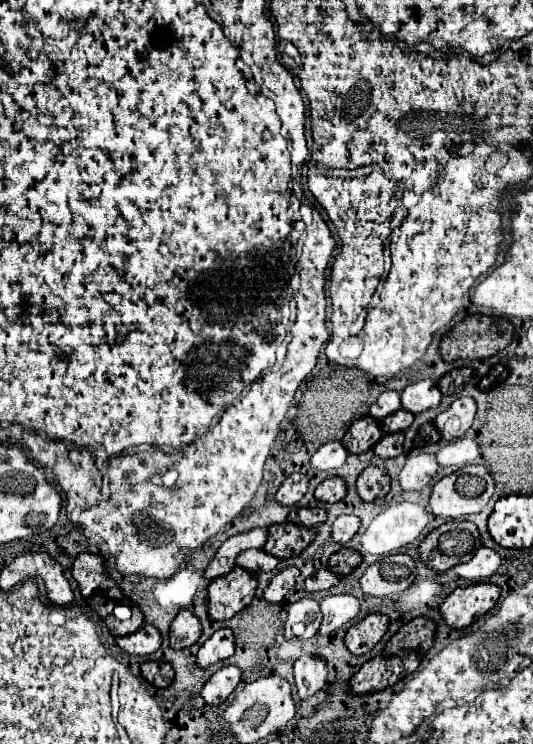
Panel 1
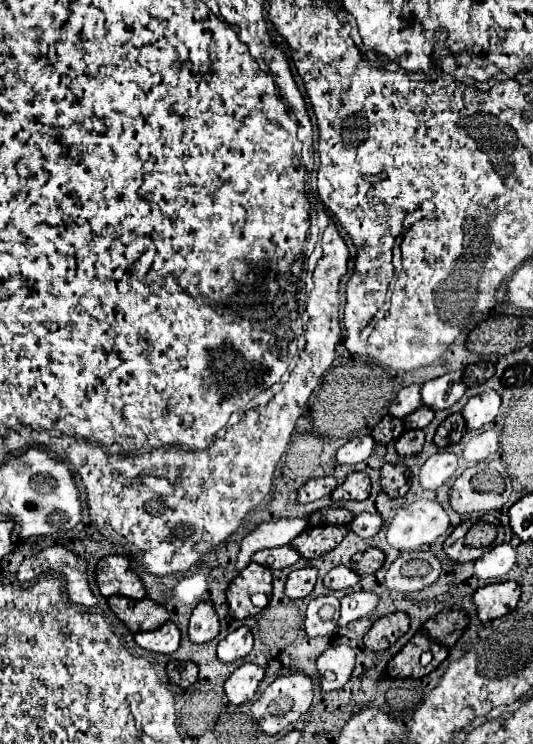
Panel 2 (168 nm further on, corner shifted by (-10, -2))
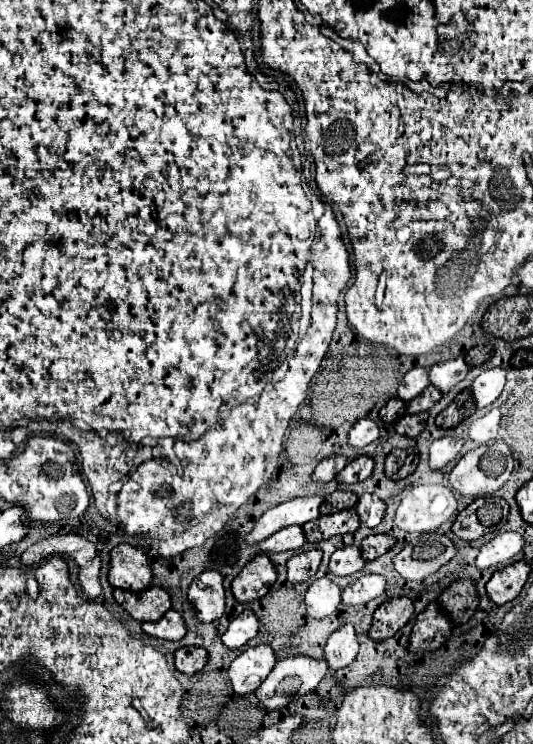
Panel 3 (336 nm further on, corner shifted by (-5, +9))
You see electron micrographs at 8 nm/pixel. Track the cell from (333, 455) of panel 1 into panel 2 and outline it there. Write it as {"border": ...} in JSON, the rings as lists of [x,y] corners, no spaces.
{"border":[[[371,436],[351,438],[345,446],[339,448],[337,462],[339,464],[359,464],[373,454],[373,448],[375,448],[375,440]]]}

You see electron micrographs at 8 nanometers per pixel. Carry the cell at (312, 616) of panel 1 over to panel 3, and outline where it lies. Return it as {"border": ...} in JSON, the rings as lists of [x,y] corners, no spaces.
{"border":[[[316,579],[306,591],[306,609],[312,619],[332,615],[340,605],[340,587],[330,579]]]}

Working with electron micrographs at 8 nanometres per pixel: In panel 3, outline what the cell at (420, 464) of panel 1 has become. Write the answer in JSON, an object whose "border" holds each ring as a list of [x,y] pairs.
{"border":[[[442,437],[430,445],[428,451],[428,463],[430,469],[442,469],[446,463],[456,459],[456,455],[462,449],[462,439],[460,437]]]}

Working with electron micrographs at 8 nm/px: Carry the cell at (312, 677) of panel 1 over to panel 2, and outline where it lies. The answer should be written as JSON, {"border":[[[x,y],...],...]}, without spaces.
{"border":[[[347,644],[331,646],[319,656],[317,668],[321,674],[321,690],[323,692],[339,690],[343,684],[347,684],[347,680],[353,674],[355,650]]]}

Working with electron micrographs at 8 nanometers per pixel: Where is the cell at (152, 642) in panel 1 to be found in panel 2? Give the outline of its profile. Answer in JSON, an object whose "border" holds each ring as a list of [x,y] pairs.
{"border":[[[167,622],[159,630],[137,632],[135,640],[145,650],[153,650],[153,652],[161,652],[161,654],[171,654],[171,652],[175,652],[179,648],[181,632],[179,632],[179,628],[173,622]]]}

